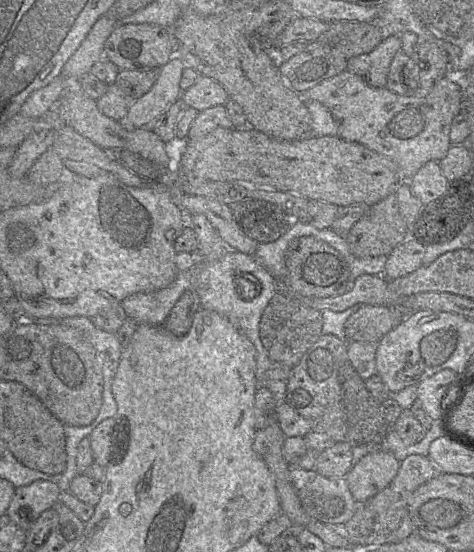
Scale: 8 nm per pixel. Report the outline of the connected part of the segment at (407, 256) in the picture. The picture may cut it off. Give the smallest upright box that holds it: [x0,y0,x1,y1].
[382,237,425,280]

